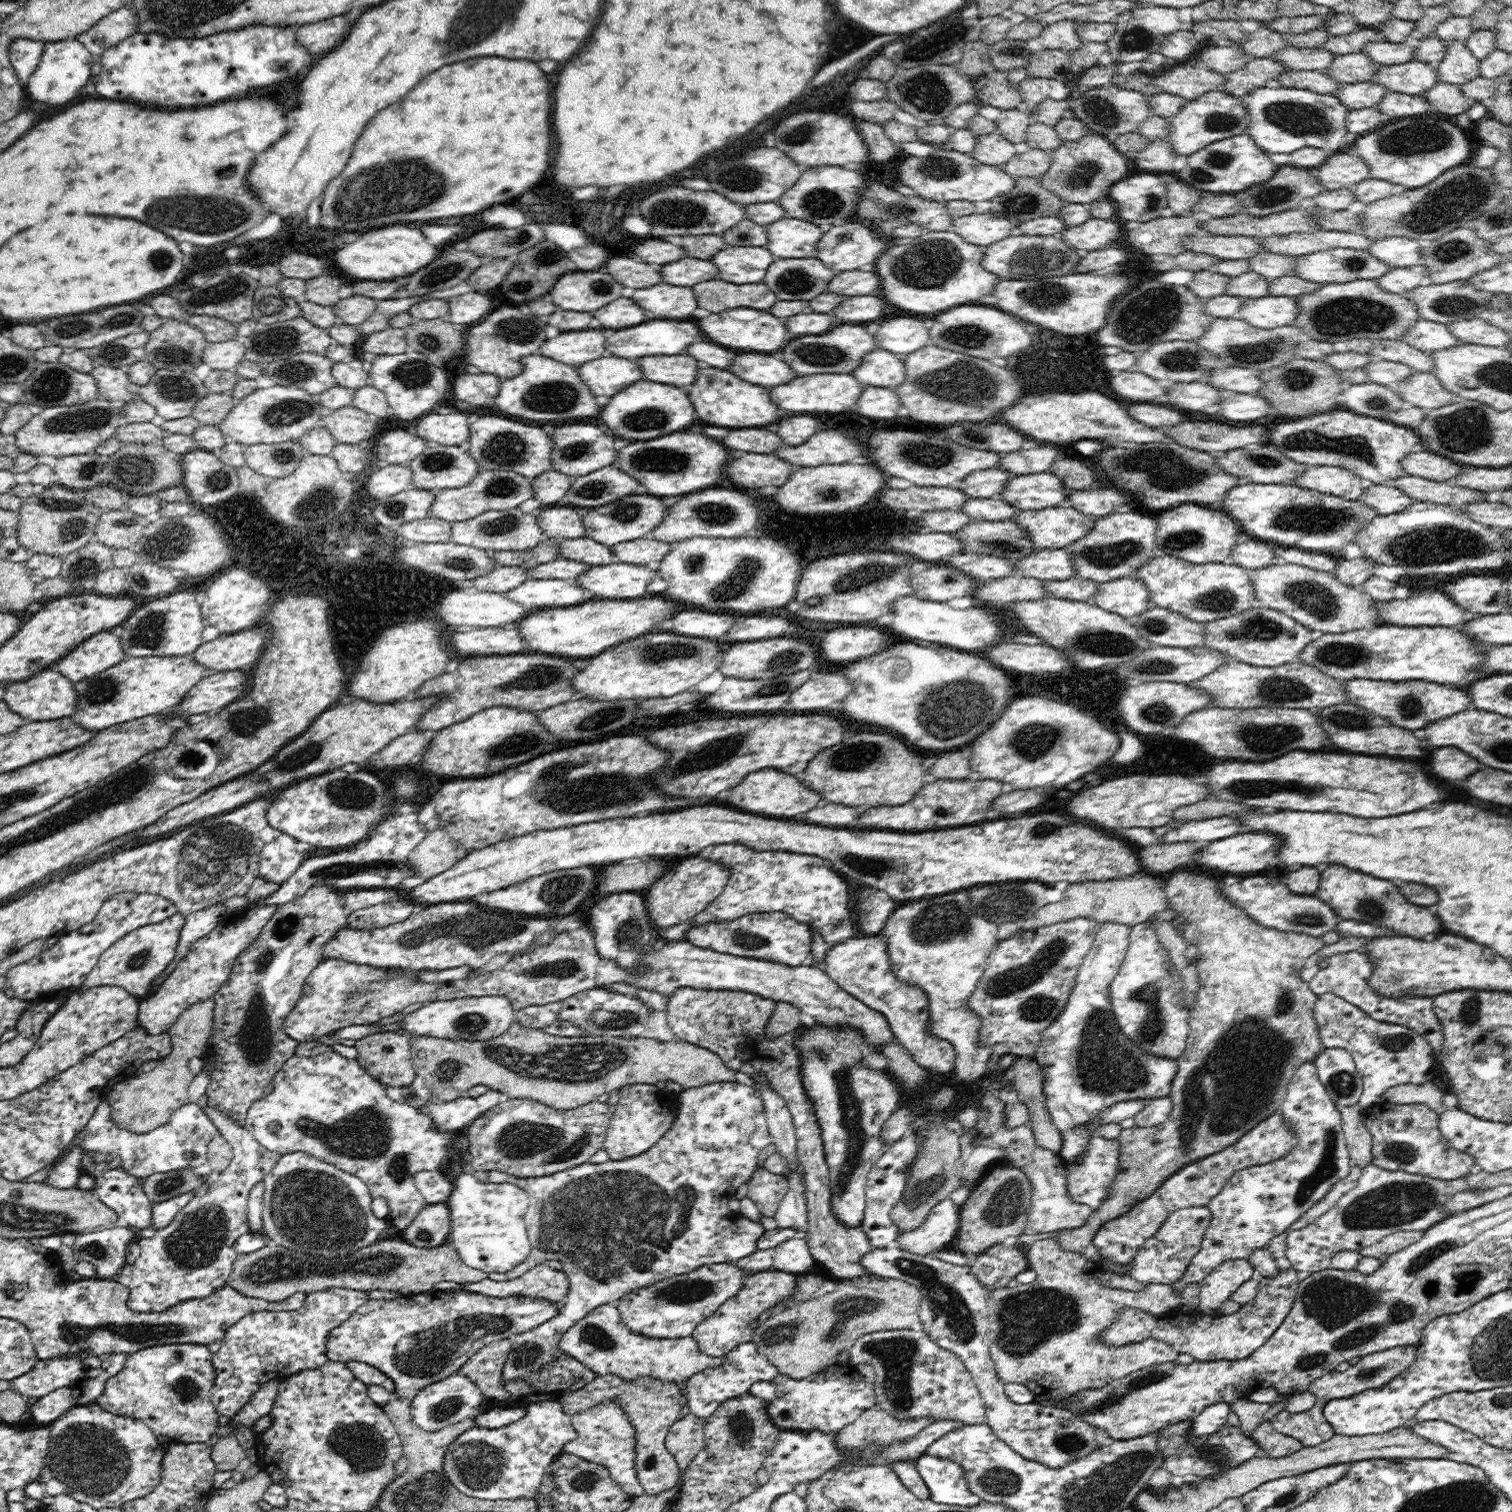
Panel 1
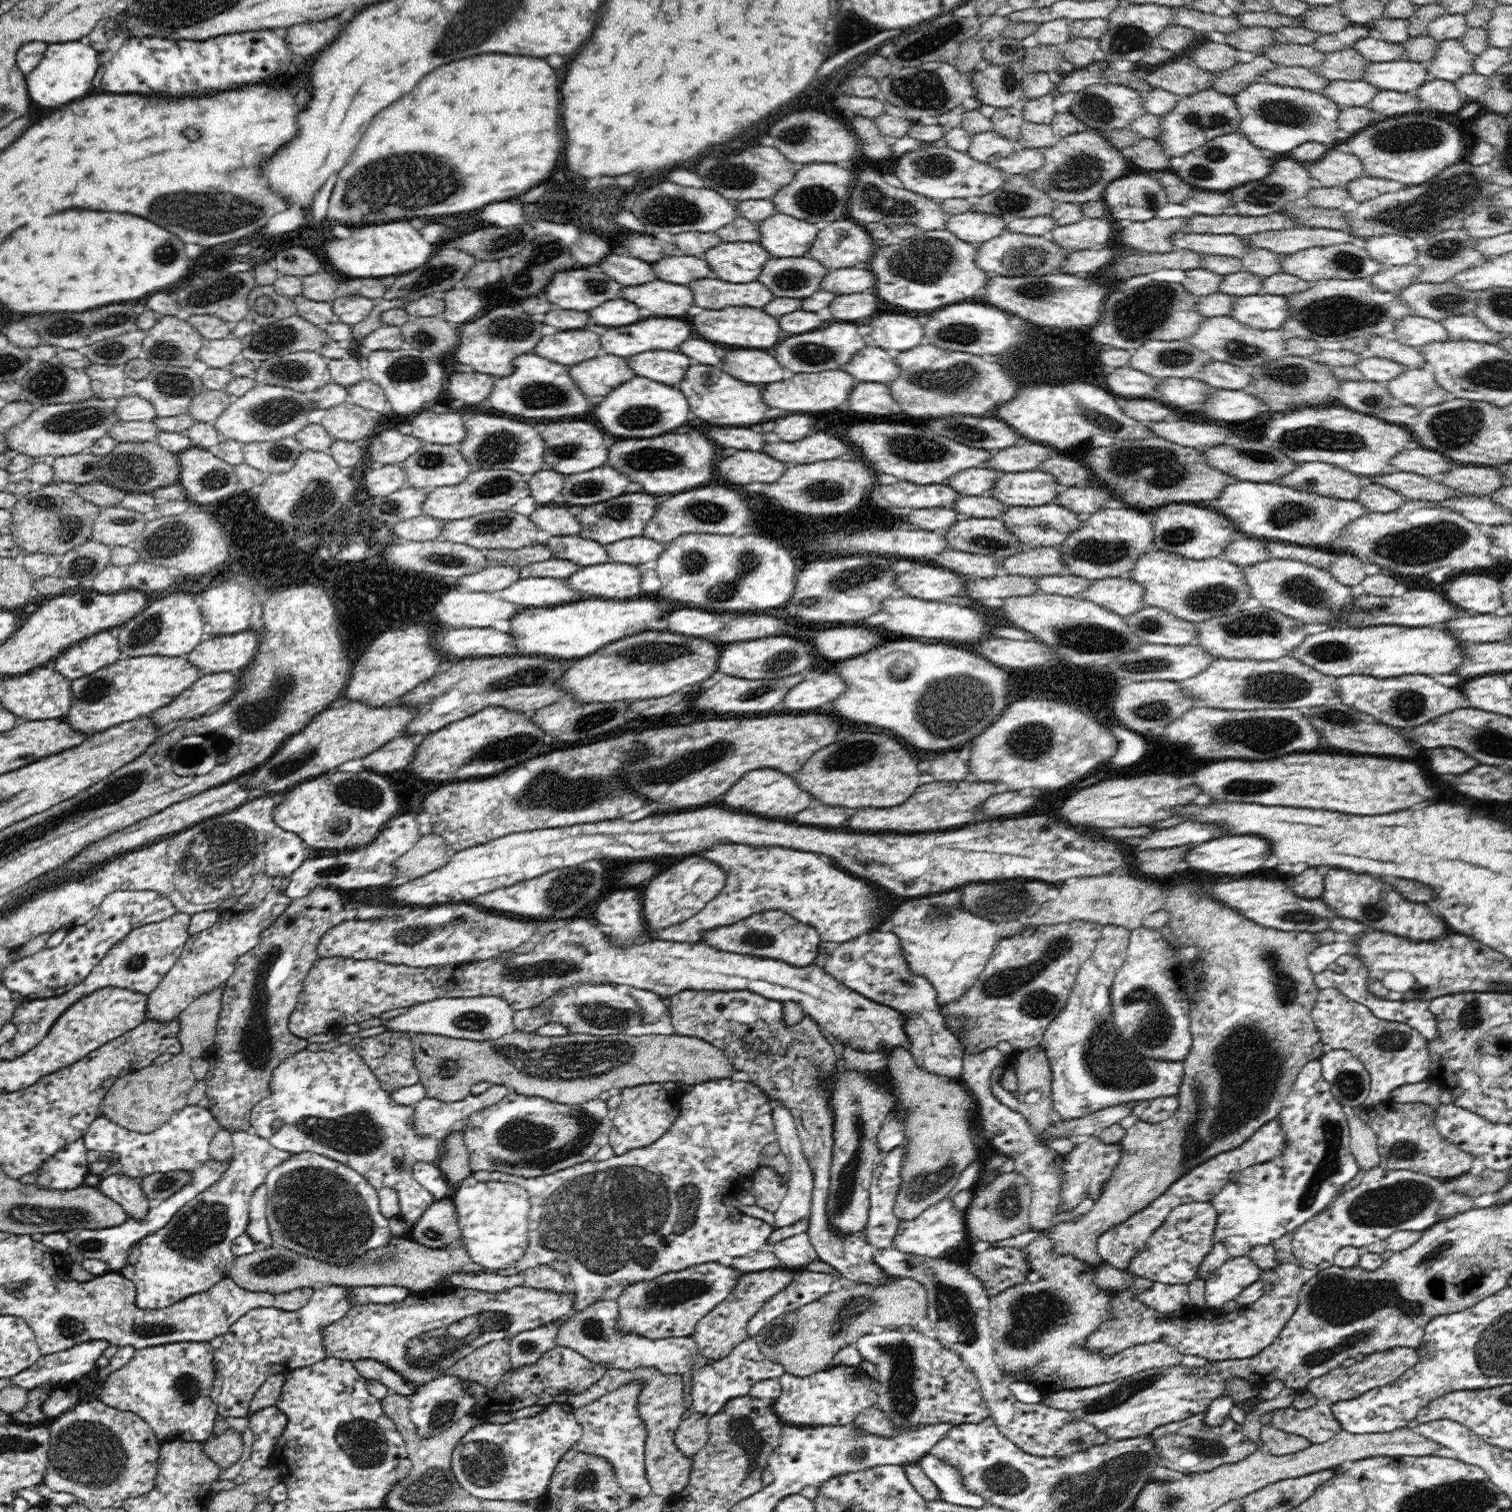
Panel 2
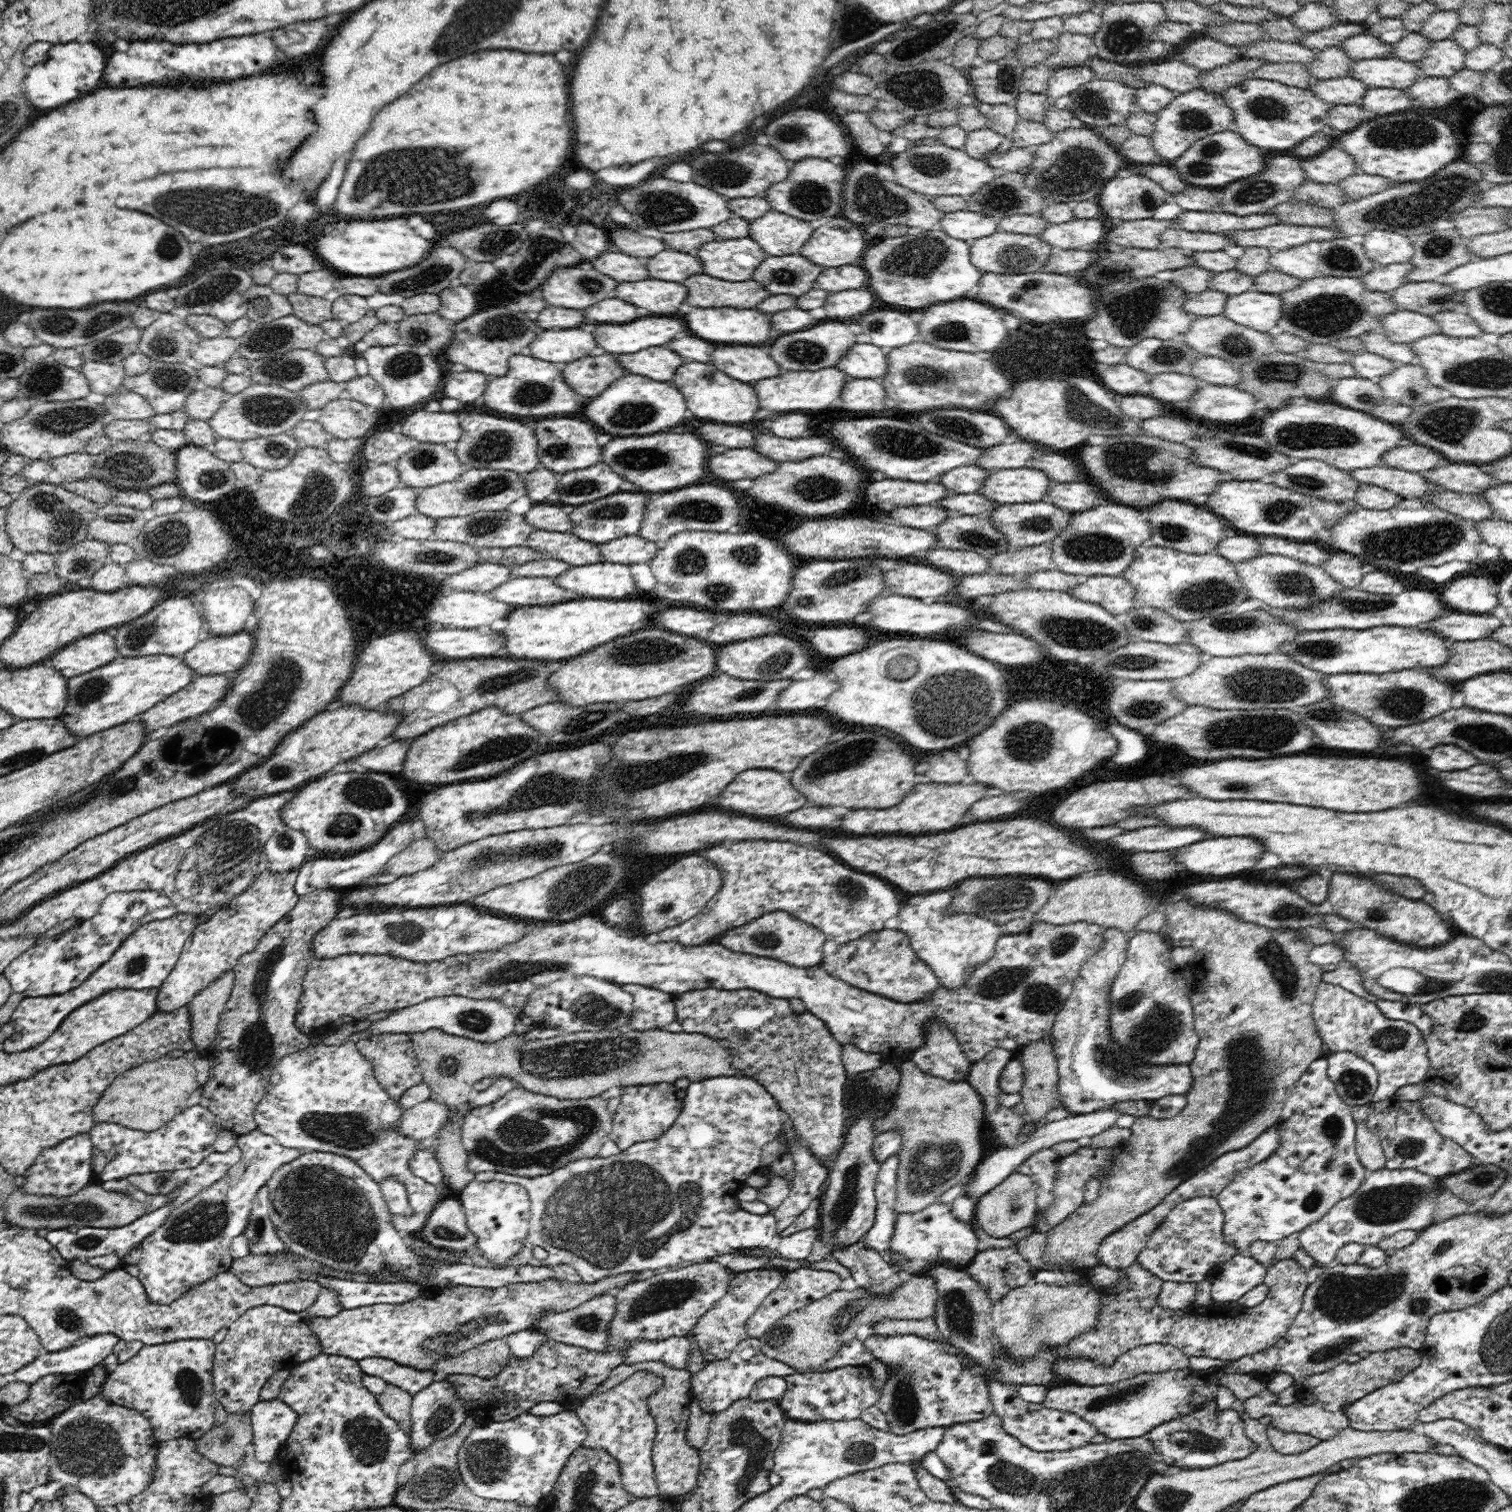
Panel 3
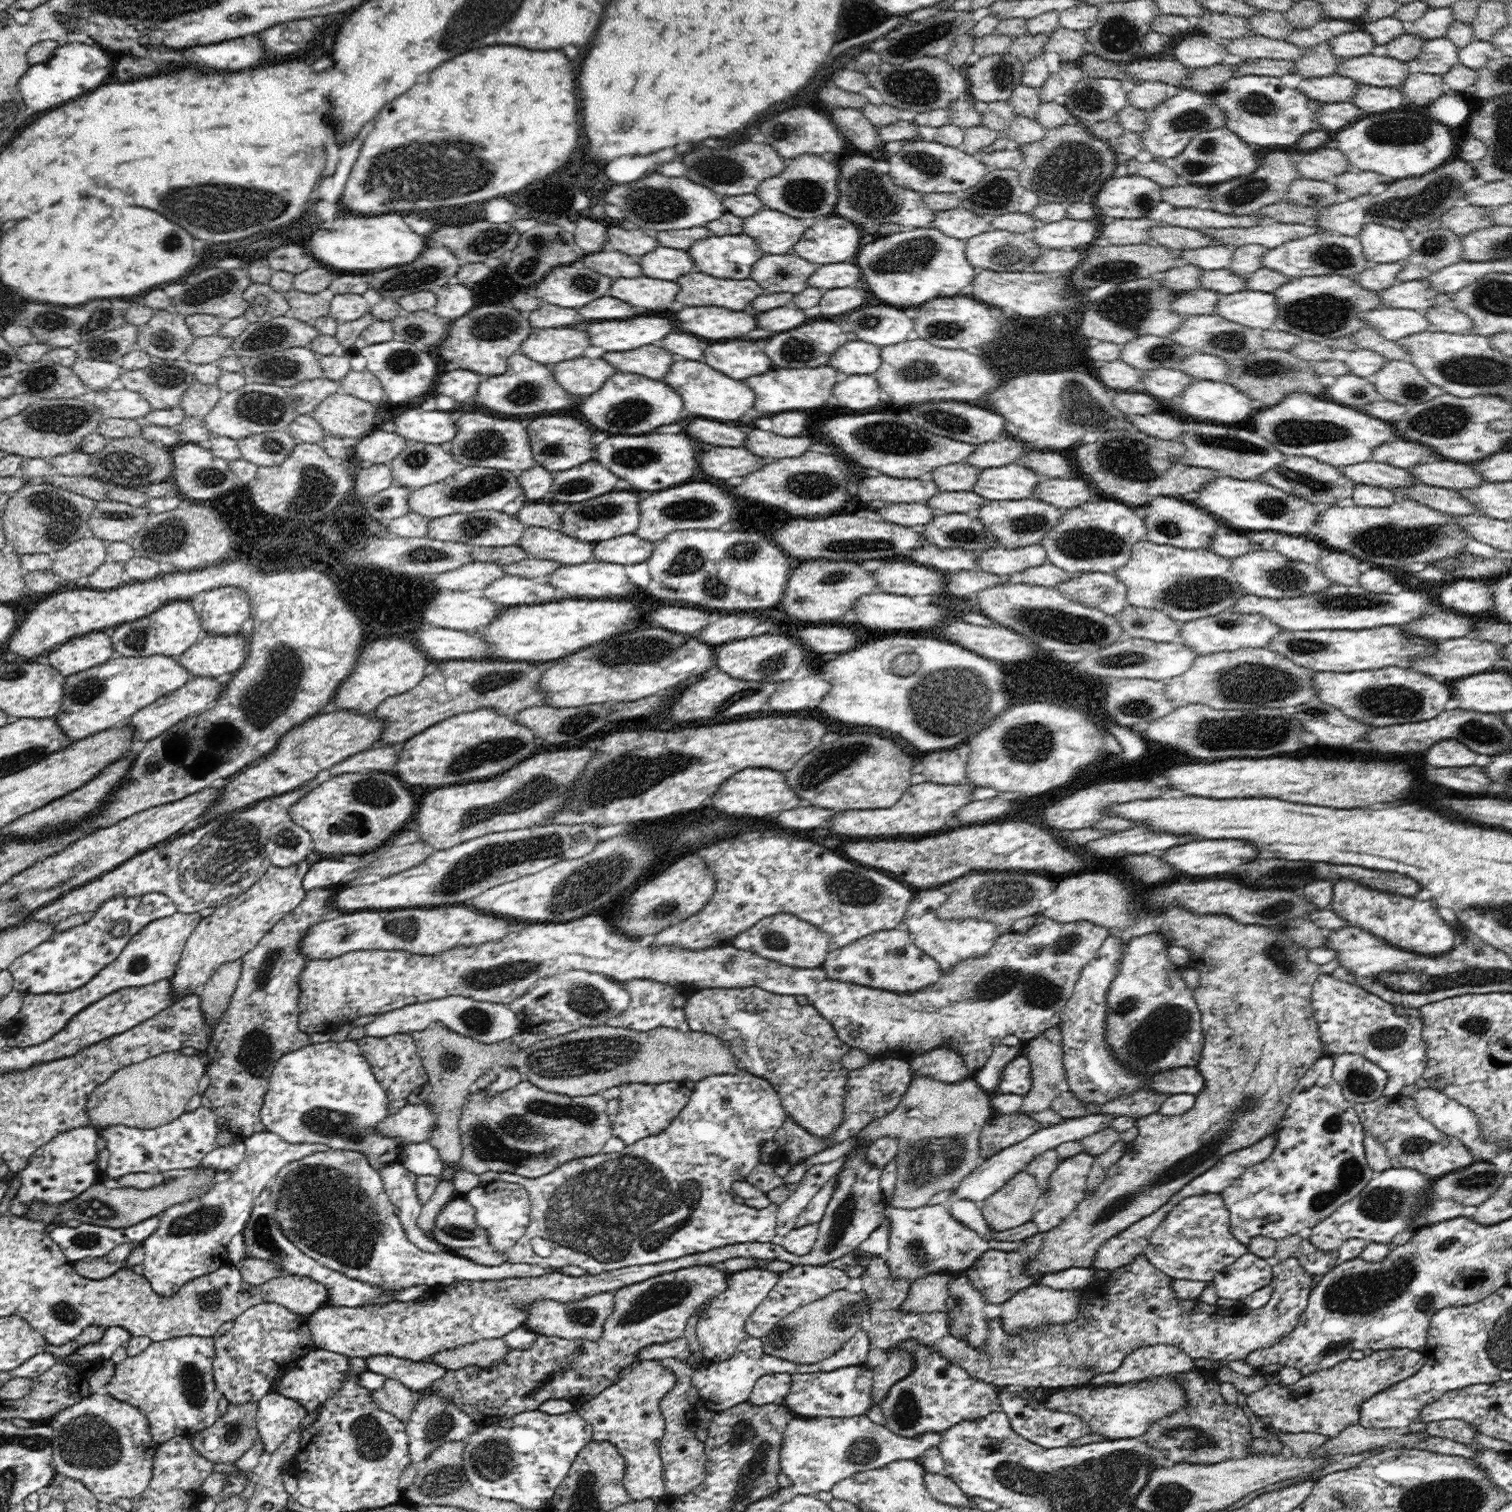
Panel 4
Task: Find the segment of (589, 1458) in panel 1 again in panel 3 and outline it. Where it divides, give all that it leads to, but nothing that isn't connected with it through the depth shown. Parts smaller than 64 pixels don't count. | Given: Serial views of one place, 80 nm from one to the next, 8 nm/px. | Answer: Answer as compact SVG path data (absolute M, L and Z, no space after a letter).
M635 1372L630 1378L605 1390L602 1394L586 1399L575 1407L575 1413L584 1426L587 1436L581 1446L590 1449L602 1449L617 1460L623 1488L635 1499L658 1495L655 1471L652 1465L652 1442L656 1436L656 1423L648 1413L646 1400L662 1386L664 1379L648 1373Z

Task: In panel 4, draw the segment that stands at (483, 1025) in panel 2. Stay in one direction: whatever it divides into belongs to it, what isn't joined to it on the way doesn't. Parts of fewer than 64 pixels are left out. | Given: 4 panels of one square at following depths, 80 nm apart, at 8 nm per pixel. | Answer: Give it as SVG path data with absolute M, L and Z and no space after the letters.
M453 995L383 1013L374 1022L365 1025L365 1036L383 1038L391 1034L411 1034L424 1030L428 1025L436 1022L440 1022L452 1032L483 1044L493 1044L511 1039L512 1036L521 1032L519 1019L508 1005L477 1002L471 998Z

